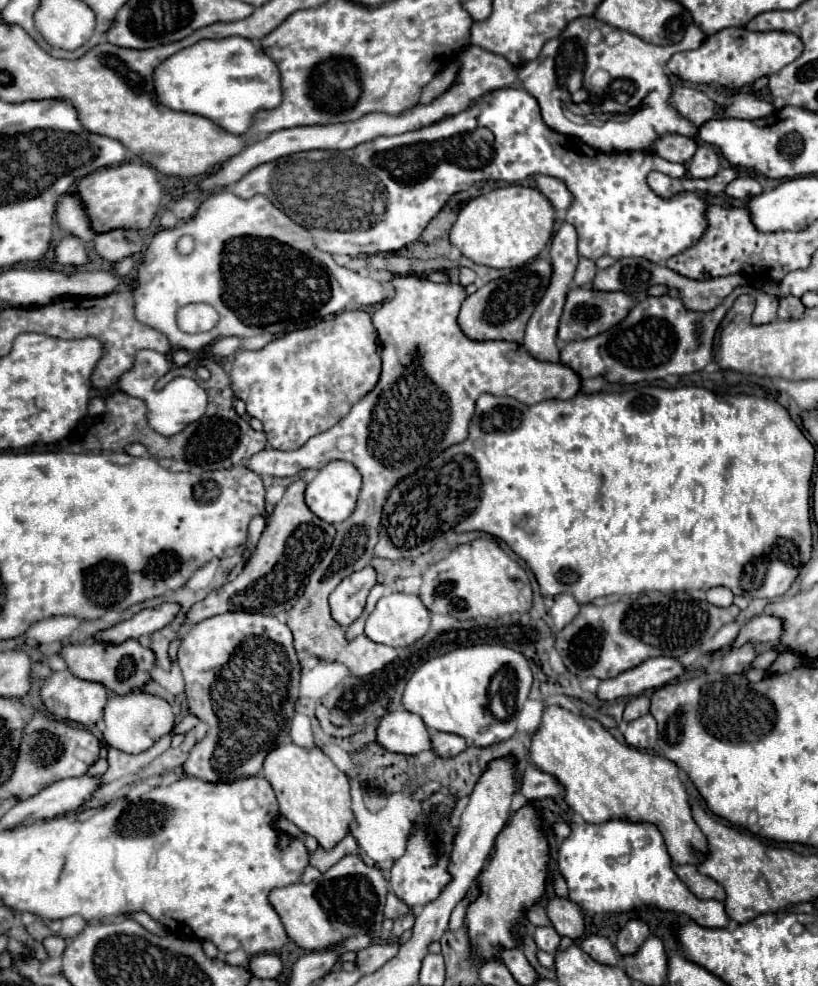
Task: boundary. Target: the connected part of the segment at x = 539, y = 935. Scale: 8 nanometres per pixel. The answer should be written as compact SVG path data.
M535 927L533 939L535 939L537 947L547 953L555 953L559 949L559 941L561 941L559 933L553 927Z

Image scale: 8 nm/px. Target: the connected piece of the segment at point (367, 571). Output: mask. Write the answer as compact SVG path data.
M371 565L347 575L329 595L331 617L345 629L363 613L367 595L377 583L377 573Z

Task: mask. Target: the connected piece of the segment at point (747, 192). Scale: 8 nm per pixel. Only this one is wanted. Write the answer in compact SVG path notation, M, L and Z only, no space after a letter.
M739 177L739 179L731 181L731 185L727 185L727 189L725 189L725 193L733 199L747 199L747 197L759 195L761 191L763 189L755 177Z

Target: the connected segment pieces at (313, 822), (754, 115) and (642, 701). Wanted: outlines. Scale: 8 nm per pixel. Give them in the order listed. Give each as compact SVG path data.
M285 743L265 757L263 775L269 779L277 795L281 815L295 823L303 833L315 837L323 849L333 849L349 833L355 819L349 779L323 751L307 751L295 743Z
M737 93L731 95L731 105L725 107L725 117L737 117L737 119L763 119L773 113L773 105L767 101L759 101L751 95Z
M639 695L639 697L633 697L627 703L627 707L623 711L623 721L629 723L629 721L641 717L641 715L647 715L647 713L649 713L649 697L647 695Z

